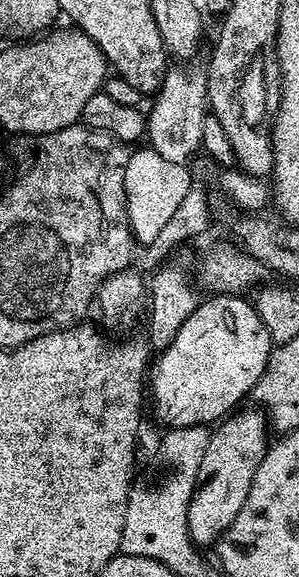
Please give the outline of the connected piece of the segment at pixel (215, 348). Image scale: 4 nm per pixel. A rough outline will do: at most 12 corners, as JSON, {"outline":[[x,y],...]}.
{"outline":[[249,299],[199,303],[148,376],[167,429],[210,426],[272,351]]}

